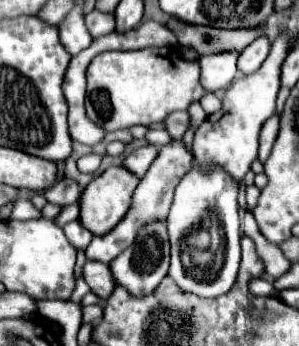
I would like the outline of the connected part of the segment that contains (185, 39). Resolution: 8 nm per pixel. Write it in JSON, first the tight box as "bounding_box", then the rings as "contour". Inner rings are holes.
{"bounding_box":[167,17,261,55],"contour":[[[175,17],[169,19],[167,27],[177,35],[181,47],[191,47],[199,55],[219,53],[219,51],[243,51],[249,43],[257,39],[261,29],[239,29],[239,31],[223,31],[201,25],[187,25]]]}

